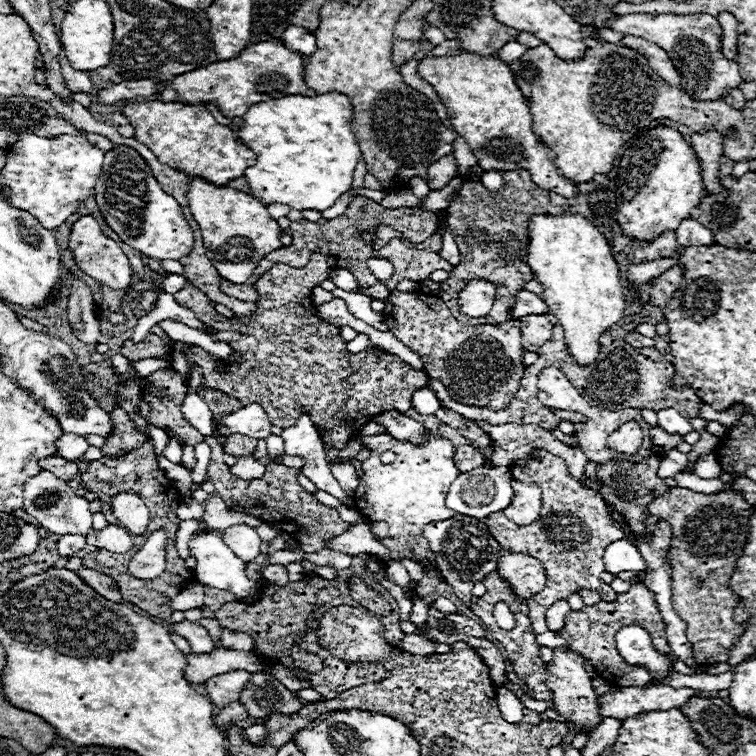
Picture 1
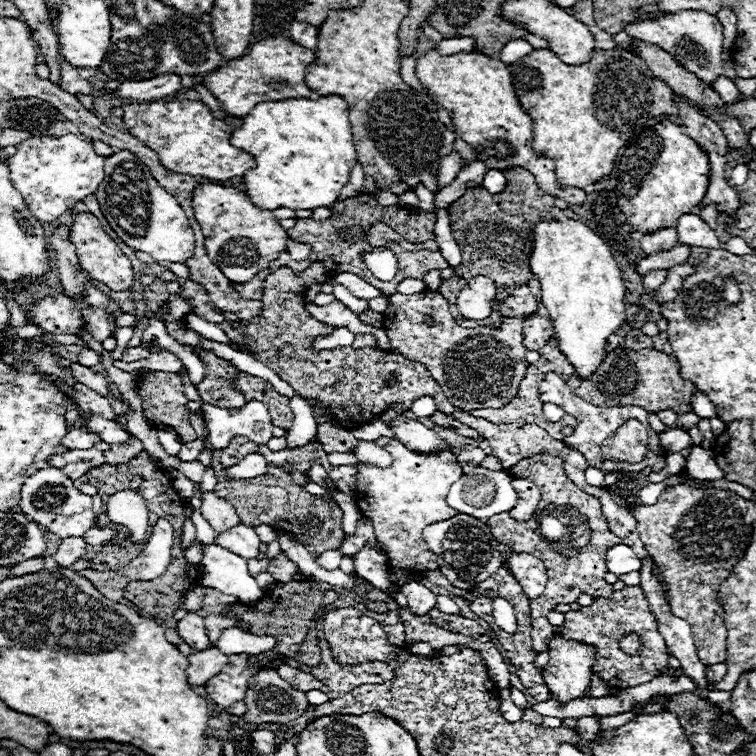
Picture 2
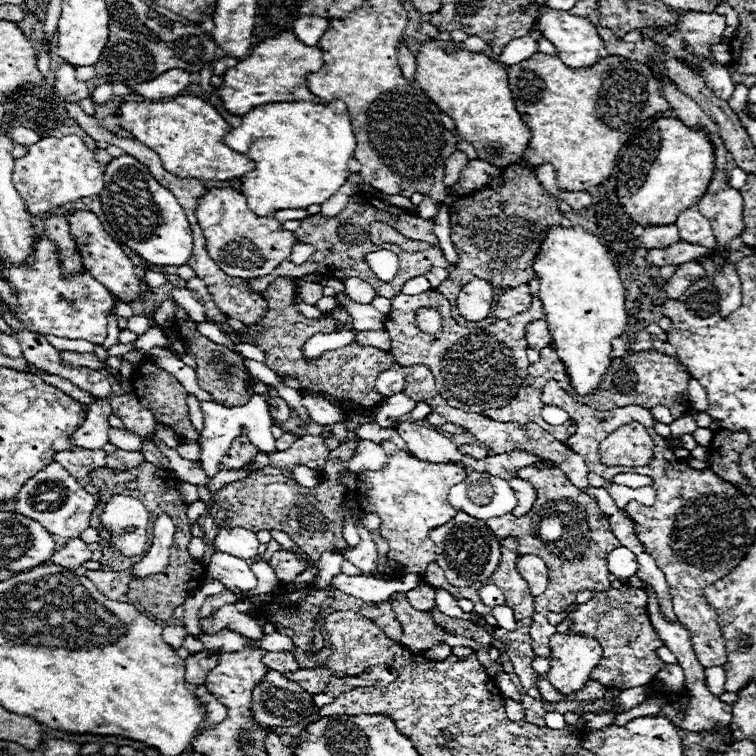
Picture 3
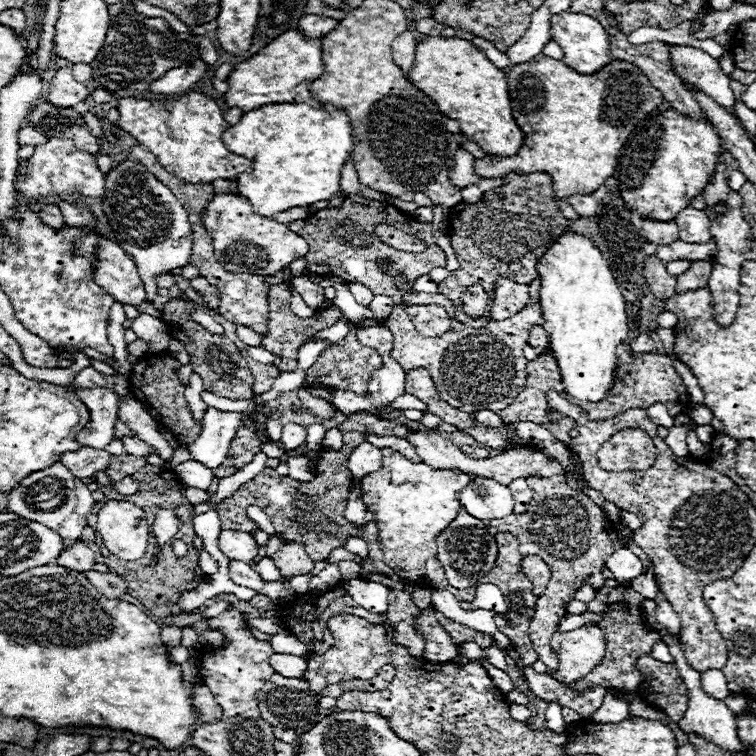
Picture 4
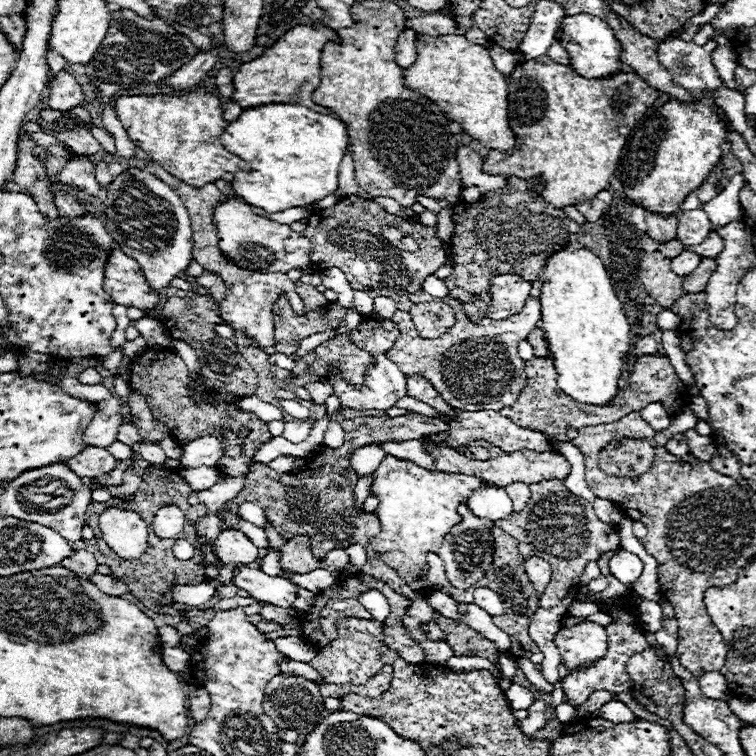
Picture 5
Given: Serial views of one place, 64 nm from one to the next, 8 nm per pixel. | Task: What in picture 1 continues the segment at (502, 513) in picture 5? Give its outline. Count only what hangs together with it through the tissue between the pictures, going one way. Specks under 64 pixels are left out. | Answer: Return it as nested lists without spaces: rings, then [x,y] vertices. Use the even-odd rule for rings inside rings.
[[[474,468],[470,472],[460,474],[446,496],[446,508],[458,512],[458,514],[466,514],[470,518],[486,518],[492,512],[500,512],[504,510],[510,500],[512,500],[512,474],[510,468]]]

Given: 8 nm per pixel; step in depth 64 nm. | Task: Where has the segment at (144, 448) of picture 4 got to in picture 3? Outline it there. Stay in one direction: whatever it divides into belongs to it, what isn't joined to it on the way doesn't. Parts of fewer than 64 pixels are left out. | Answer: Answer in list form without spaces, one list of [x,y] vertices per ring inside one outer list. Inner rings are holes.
[[[110,428],[108,430],[108,442],[122,448],[122,450],[142,450],[140,438],[126,428]]]

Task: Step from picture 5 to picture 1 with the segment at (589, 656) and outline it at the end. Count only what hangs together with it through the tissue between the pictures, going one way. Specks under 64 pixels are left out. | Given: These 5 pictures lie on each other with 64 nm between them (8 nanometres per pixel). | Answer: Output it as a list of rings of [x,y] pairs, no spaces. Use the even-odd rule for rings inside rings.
[[[554,650],[552,662],[546,666],[546,684],[554,694],[554,698],[552,698],[554,710],[562,718],[566,718],[568,722],[574,724],[576,734],[590,734],[602,722],[602,716],[596,706],[596,694],[592,688],[592,680],[582,664],[582,656],[576,656],[574,652]]]

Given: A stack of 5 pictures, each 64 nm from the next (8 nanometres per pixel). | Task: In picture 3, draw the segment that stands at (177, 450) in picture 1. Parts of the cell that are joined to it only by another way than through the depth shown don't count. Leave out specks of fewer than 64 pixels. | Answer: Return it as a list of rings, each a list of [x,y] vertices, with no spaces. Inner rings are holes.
[[[160,428],[160,430],[156,430],[156,438],[158,438],[160,442],[164,442],[168,448],[178,448],[178,446],[180,446],[178,436],[176,436],[174,430],[170,430],[170,428]]]

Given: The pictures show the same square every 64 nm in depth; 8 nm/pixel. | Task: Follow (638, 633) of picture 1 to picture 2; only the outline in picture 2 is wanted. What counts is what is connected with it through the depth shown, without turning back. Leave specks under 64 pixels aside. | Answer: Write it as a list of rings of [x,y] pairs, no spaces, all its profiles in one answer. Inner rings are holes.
[[[626,634],[620,638],[620,646],[626,654],[638,654],[638,650],[642,650],[642,638],[638,638],[638,634]]]

